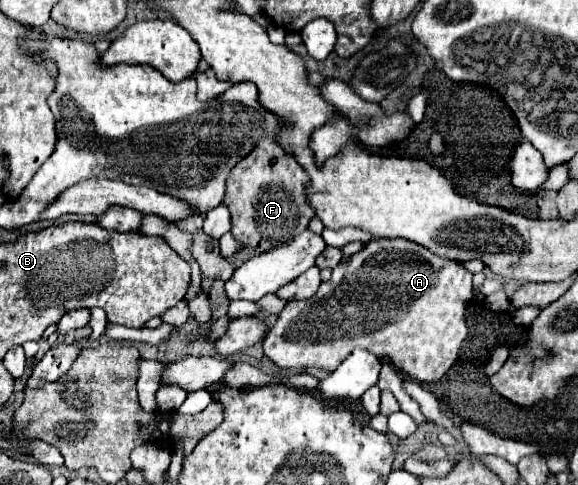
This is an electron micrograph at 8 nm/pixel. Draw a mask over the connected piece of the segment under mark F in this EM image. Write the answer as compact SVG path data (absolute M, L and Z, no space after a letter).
M269 137L259 139L251 153L239 161L227 177L223 203L231 211L233 237L245 247L263 253L273 249L273 245L281 245L281 241L289 241L303 233L315 215L305 201L307 181L307 173L297 167L293 157L285 155L277 141L269 141Z

